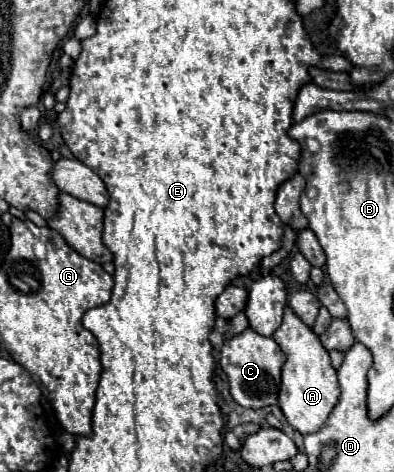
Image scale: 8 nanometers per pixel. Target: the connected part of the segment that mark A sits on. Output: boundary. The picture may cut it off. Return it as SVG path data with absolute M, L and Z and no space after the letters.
M291 307L285 309L281 327L273 333L273 339L283 349L287 361L283 365L283 383L279 391L279 407L289 421L289 425L299 431L301 435L309 435L319 431L333 407L339 401L339 383L337 383L337 371L331 367L329 353L321 345L319 337L303 325L303 321L291 311Z

